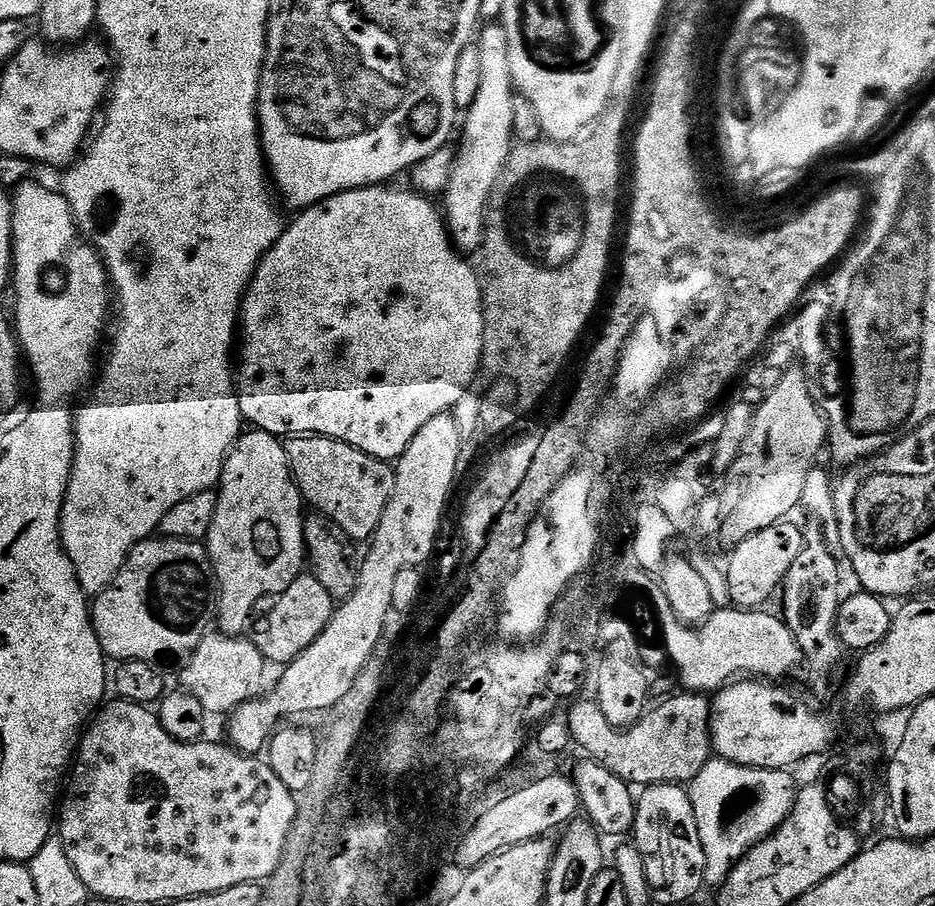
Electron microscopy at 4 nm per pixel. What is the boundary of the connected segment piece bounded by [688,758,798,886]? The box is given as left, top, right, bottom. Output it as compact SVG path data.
M710 758L702 770L690 781L688 796L694 806L694 822L698 822L698 838L702 838L702 850L706 854L706 870L704 871L705 885L719 886L732 872L742 857L752 847L756 836L755 806L745 806L738 818L738 830L722 832L722 816L724 804L739 796L748 795L750 799L764 800L764 832L771 834L780 827L785 818L792 813L792 804L796 801L797 785L792 785L789 773L784 770L771 768L751 768L735 764L729 760Z

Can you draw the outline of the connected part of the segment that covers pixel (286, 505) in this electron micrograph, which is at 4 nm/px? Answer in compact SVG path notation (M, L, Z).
M259 430L245 431L224 459L214 522L210 522L206 541L216 575L218 628L220 624L223 635L243 637L256 603L263 596L279 596L305 571L305 513L300 508L300 489L292 479L281 437Z

